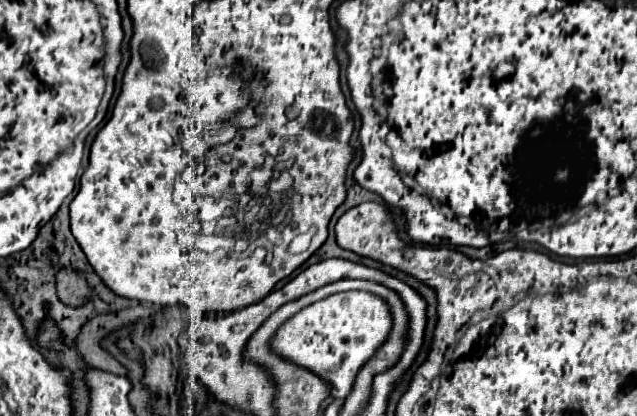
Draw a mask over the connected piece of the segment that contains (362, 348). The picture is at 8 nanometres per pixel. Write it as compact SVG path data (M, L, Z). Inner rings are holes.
M345 291L321 299L291 319L287 319L271 337L269 347L275 355L315 373L319 379L331 385L331 397L347 397L357 371L363 367L365 359L377 351L385 341L391 327L389 305L383 303L373 293L365 291Z

